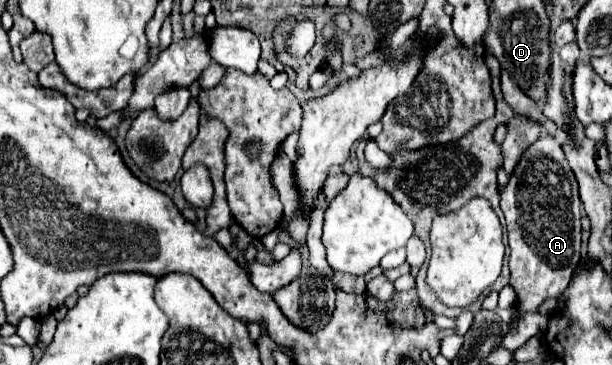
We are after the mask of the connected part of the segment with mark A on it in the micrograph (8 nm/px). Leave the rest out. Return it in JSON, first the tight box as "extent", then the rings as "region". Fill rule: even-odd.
{"extent":[500,134,582,330],"region":[[[542,134],[522,152],[508,184],[500,192],[500,208],[506,216],[512,250],[510,286],[516,292],[516,306],[510,328],[516,330],[524,312],[538,312],[546,298],[558,298],[568,288],[582,260],[578,182],[554,136]]]}

